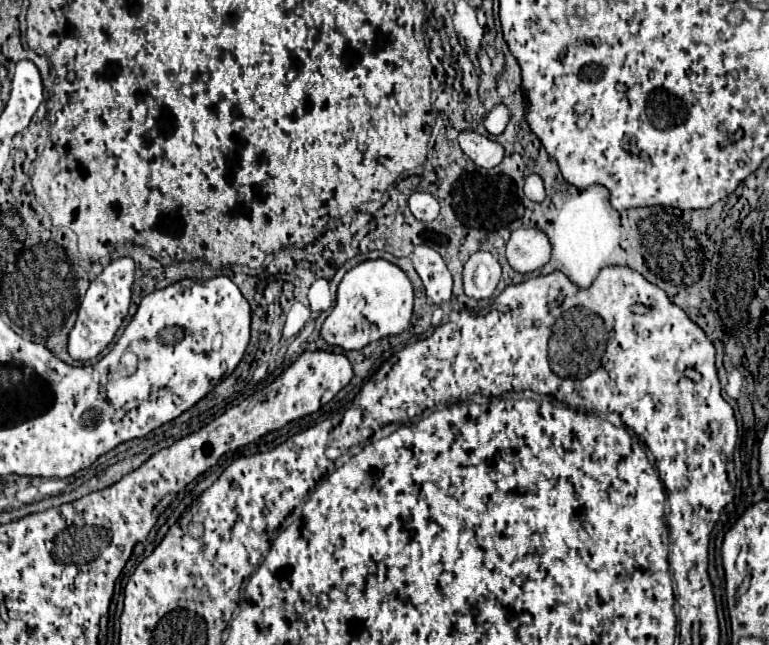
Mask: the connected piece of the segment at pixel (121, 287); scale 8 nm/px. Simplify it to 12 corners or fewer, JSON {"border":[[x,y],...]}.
{"border":[[113,259],[89,285],[69,333],[87,361],[115,337],[131,305],[135,261]]}

